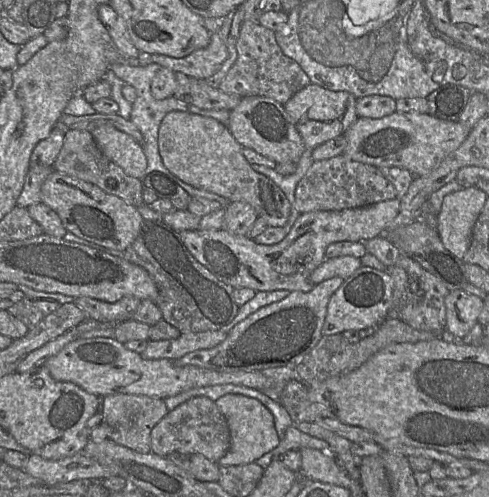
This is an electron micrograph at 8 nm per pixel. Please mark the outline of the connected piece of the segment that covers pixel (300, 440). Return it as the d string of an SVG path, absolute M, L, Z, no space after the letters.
M291 425L285 431L284 437L280 439L278 446L257 459L255 463L265 470L275 457L289 450L300 450L301 448L316 449L322 453L329 451L326 441L309 436Z

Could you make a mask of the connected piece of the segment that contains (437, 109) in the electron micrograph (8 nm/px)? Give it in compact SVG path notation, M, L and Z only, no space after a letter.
M456 84L443 85L426 98L428 100L428 114L448 121L458 121L472 91Z

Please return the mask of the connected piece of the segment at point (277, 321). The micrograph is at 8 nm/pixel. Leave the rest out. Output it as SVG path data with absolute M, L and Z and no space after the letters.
M333 277L316 284L308 292L293 291L278 302L259 308L238 323L227 335L226 339L210 349L197 350L174 361L178 365L192 365L217 372L251 372L266 368L294 367L319 342L322 337L322 327L327 313L330 297L343 283L341 277Z

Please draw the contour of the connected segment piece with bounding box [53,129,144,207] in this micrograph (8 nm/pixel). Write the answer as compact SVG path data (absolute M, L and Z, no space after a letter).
M69 129L66 132L63 146L53 167L54 170L63 174L94 184L104 192L118 196L135 207L144 204L141 180L127 175L120 166L109 160L101 152L92 134L88 131Z

